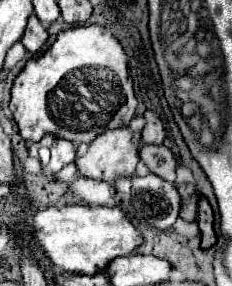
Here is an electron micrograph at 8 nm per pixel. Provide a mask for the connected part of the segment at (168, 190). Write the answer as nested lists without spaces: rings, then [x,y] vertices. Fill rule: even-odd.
[[[153,173],[133,177],[131,205],[137,217],[155,229],[169,229],[179,217],[179,193],[175,185]]]

